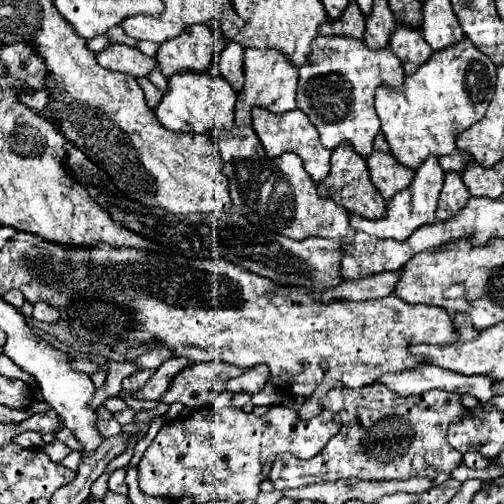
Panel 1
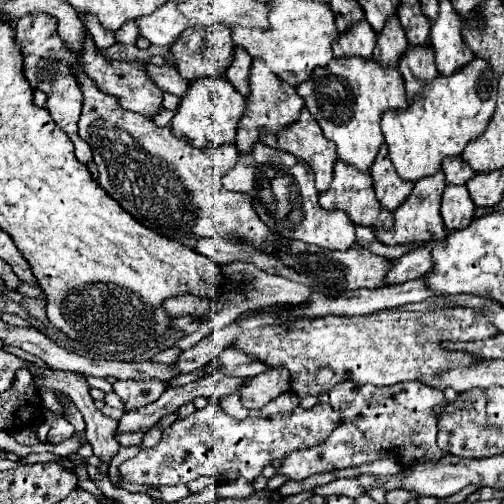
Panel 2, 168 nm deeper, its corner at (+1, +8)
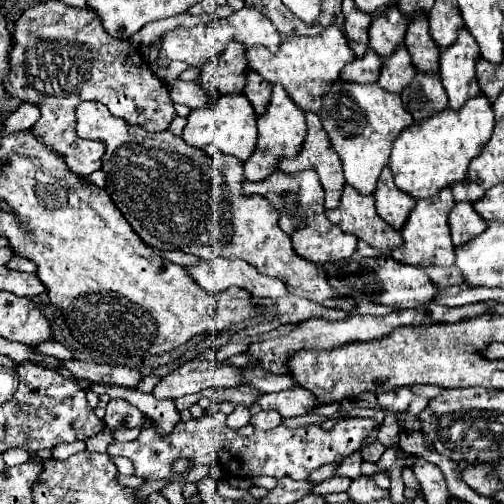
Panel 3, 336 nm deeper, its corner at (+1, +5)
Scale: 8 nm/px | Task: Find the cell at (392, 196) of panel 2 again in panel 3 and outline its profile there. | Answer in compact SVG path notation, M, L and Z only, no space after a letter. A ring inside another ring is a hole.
M384 167L378 183L376 183L376 211L380 213L380 217L400 229L404 225L404 219L408 217L408 211L412 211L412 207L416 205L416 199L406 195L404 191L400 191L392 179L392 171L390 167Z

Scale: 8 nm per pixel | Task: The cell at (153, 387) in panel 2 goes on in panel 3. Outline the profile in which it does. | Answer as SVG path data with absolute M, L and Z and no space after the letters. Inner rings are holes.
M110 399L106 407L106 417L104 423L108 427L142 427L146 421L146 415L128 403L126 399Z

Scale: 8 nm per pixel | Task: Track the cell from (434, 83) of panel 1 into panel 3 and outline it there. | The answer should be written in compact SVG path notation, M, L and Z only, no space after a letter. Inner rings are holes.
M484 93L468 99L460 109L442 109L420 123L406 127L392 147L390 169L394 183L400 191L414 199L426 199L436 195L440 187L462 181L468 171L470 159L474 159L488 143L494 129L494 109Z

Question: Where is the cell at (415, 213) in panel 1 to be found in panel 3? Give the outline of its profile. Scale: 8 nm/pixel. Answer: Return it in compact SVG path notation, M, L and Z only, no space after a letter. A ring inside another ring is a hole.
M450 187L440 189L440 193L434 195L432 199L420 199L416 207L410 211L400 231L404 237L404 243L396 247L390 255L396 261L408 263L408 265L444 265L444 267L454 265L454 245L448 231L448 211L452 205L454 205L454 197Z

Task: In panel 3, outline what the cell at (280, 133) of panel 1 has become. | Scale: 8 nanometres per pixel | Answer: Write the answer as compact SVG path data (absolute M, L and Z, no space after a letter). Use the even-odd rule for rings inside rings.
M306 113L308 135L296 157L280 157L278 167L286 173L296 173L302 169L314 169L320 177L320 183L326 193L326 209L332 209L340 201L340 191L346 183L342 173L342 163L336 151L332 151L328 143L328 135L324 135L324 127L316 113Z

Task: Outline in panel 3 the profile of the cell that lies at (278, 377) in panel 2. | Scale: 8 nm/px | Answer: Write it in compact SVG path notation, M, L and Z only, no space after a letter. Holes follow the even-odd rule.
M296 385L278 393L260 395L256 399L256 405L260 405L262 409L280 411L282 417L296 417L310 411L316 405L316 397L308 389Z

